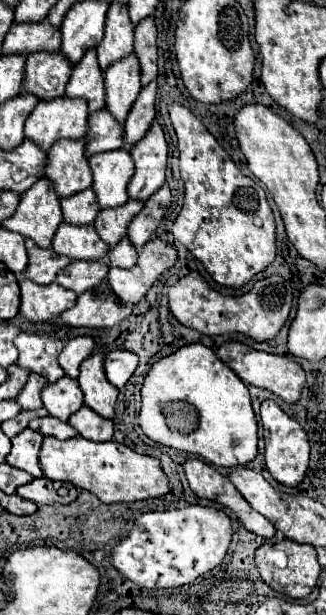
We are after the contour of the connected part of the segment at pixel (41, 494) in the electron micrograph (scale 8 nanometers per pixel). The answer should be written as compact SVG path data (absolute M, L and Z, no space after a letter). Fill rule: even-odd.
M46 477L42 479L34 479L32 483L26 483L22 487L18 487L16 491L20 497L24 499L30 499L34 503L46 503L46 505L52 505L52 503L72 503L76 497L78 497L78 491L70 485L62 485L58 481L50 481ZM60 487L68 487L68 497L60 497L58 495L58 489Z

